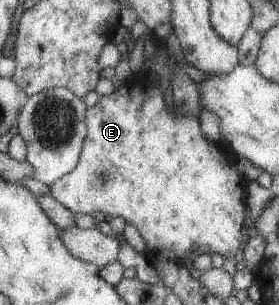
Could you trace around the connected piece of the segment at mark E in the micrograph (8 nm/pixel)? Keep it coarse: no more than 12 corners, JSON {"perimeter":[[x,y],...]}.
{"perimeter":[[140,71],[49,185],[155,263],[233,259],[246,187]]}

